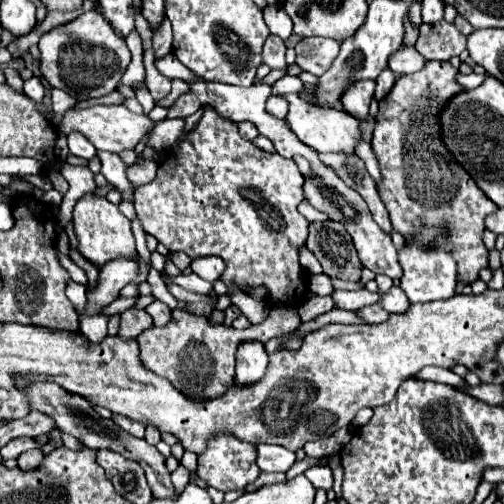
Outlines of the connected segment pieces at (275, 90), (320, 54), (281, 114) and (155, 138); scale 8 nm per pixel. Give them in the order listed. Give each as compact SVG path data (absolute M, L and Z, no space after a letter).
M286 74L284 78L280 78L278 82L272 84L272 94L290 94L290 92L300 92L304 88L304 84L296 78Z
M302 38L296 44L296 64L318 76L328 70L332 60L338 56L340 44L330 38Z
M270 96L268 102L266 102L266 110L270 114L274 114L276 118L282 118L284 120L286 114L288 114L288 100L282 98L282 96Z
M166 118L154 128L154 134L146 144L152 146L154 150L168 150L178 140L180 132L184 132L184 126L186 118L172 118L172 120Z

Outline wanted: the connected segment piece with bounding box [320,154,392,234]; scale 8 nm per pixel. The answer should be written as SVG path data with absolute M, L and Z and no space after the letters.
M320 154L320 158L324 158L324 162L328 166L332 166L338 172L338 176L366 200L376 224L384 232L390 234L392 224L390 224L390 218L388 218L388 210L386 210L384 202L380 200L378 190L376 190L376 182L366 172L364 162L360 158L344 158L340 154Z

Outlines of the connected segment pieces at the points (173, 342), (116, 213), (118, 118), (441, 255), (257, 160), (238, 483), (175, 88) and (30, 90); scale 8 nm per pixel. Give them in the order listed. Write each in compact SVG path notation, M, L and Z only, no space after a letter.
M174 308L170 322L162 328L152 326L144 330L138 336L138 344L142 362L148 370L154 370L154 374L170 378L170 382L178 386L178 390L182 390L184 394L190 394L190 398L216 398L218 394L224 394L230 384L234 384L236 348L242 340L268 342L270 338L292 332L298 326L298 312L292 312L288 308L270 310L268 318L262 324L246 330L236 330L224 324L212 324L206 316L196 316L188 310Z
M84 194L78 204L74 206L74 232L80 244L80 254L88 258L96 266L104 266L106 262L118 258L118 256L128 256L132 258L136 254L134 248L134 234L130 220L118 210L116 204L108 202L106 196L96 196L96 194Z
M96 104L88 108L68 108L66 114L62 116L60 132L68 136L70 132L80 132L86 136L98 150L108 150L108 152L120 152L120 150L134 150L136 144L142 140L142 136L148 132L152 126L152 120L148 116L138 116L132 114L126 106L106 106L106 104Z
M428 230L422 232L416 240L410 240L404 244L404 248L400 250L400 266L404 270L402 278L400 278L400 288L406 292L408 300L412 304L416 302L432 302L432 300L444 300L454 296L454 288L456 288L456 264L450 258L450 254L446 254L446 250L434 246L434 238L436 238L438 230Z
M208 110L200 122L180 140L174 152L166 154L158 166L156 178L136 190L136 214L146 232L162 242L170 252L186 252L192 260L200 256L220 256L226 262L222 280L236 280L240 290L248 292L260 284L268 288L268 298L282 304L298 304L304 300L304 272L298 262L298 246L306 242L308 220L296 210L304 200L304 178L294 160L280 154L264 152L252 142L240 138L234 122L220 118Z
M220 434L216 438L212 438L210 446L198 456L198 476L200 480L204 480L208 486L222 490L222 492L230 492L230 490L244 490L250 482L254 482L260 474L256 462L254 462L254 446L236 440L230 434Z
M174 79L172 80L172 90L170 94L166 98L164 98L164 100L156 102L156 105L169 108L181 95L187 93L188 91L189 88L187 87L187 84L183 80Z
M32 76L30 80L24 82L24 94L30 96L32 100L42 100L44 98L44 86L40 76Z

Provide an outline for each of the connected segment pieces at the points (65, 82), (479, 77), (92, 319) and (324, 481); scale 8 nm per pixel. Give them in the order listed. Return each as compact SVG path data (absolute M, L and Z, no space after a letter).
M92 10L64 26L52 28L40 38L38 46L42 52L42 76L50 82L50 86L62 88L78 100L110 94L120 84L120 78L132 60L126 42L118 38L112 26L108 26L108 22Z
M458 74L458 84L462 86L462 88L476 88L478 84L482 84L482 80L484 80L484 74Z
M106 315L79 317L79 330L92 342L101 342L107 336L109 317Z
M314 466L308 468L304 474L316 488L330 490L334 484L334 476L332 476L332 470L328 466Z

